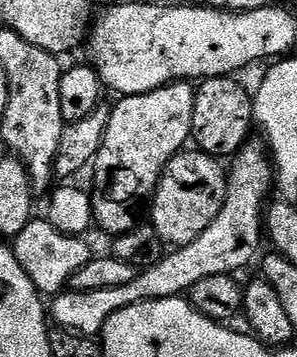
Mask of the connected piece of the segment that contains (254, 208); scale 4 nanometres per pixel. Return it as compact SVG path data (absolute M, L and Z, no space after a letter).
M248 142L232 157L231 164L234 165L229 165L228 168L226 197L220 206L220 214L212 218L208 230L204 230L204 234L200 234L196 242L188 242L188 246L167 251L161 260L143 267L135 274L128 286L108 286L108 290L87 292L63 291L53 297L48 308L53 323L59 329L77 332L79 336L98 338L101 337L108 318L128 306L136 306L145 300L182 296L189 293L196 282L212 278L212 274L229 276L248 267L262 240L264 244L264 209L276 184L274 165L267 149L254 143Z

